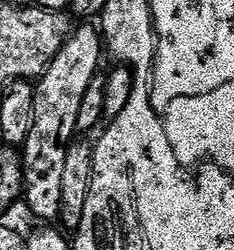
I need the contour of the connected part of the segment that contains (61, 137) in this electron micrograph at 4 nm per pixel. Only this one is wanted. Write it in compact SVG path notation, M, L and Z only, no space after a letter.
M96 26L81 27L70 34L61 44L61 50L54 54L51 65L45 68L44 75L36 84L37 91L31 102L31 130L23 144L23 199L41 219L53 219L61 211L61 198L65 195L65 162L69 155L65 150L77 131L77 122L81 119L81 106L85 103L85 94L97 75L97 66L103 55L103 36Z

